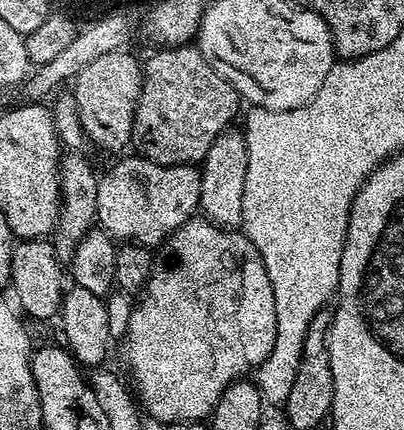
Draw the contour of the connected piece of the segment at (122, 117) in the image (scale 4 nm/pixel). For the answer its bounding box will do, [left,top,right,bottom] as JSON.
[72,50,143,152]

